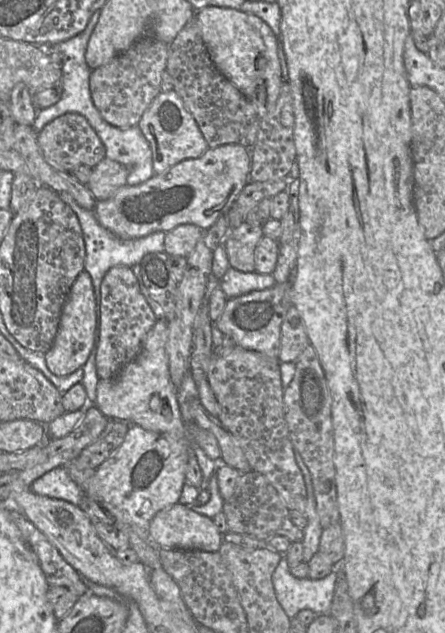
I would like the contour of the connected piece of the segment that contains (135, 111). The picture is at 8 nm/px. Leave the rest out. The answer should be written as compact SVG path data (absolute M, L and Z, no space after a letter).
M145 37L107 64L91 70L91 97L107 123L118 128L137 126L143 113L161 93L161 79L166 69L168 46L157 39Z

